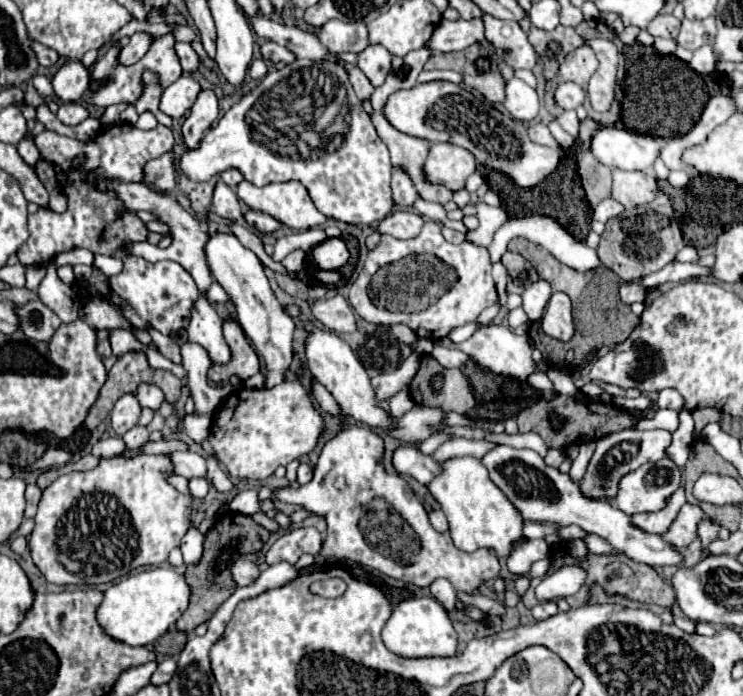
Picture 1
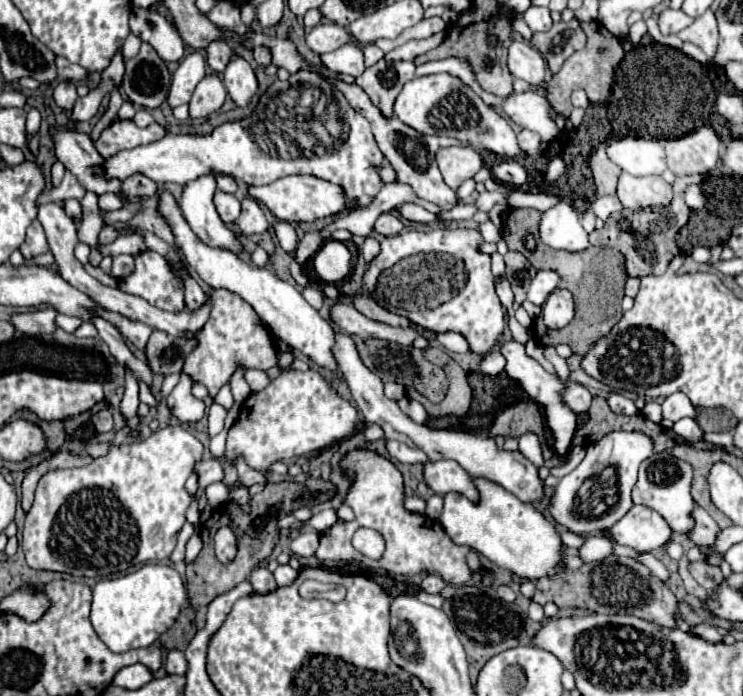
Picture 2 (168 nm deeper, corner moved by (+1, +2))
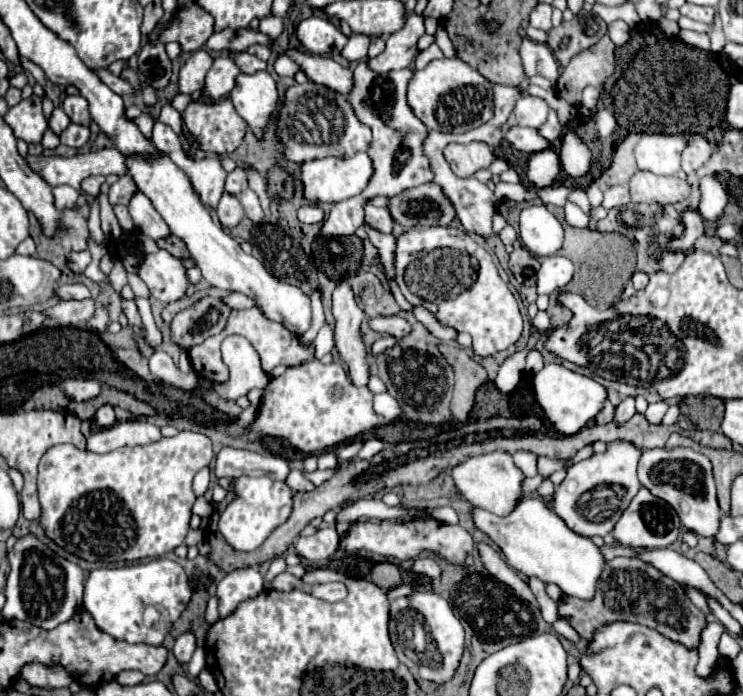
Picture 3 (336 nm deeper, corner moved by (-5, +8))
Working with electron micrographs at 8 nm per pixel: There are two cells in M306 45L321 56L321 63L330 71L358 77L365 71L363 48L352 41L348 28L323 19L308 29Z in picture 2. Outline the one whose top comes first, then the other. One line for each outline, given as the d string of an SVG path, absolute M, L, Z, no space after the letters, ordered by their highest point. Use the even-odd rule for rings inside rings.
M323 19L320 24L308 29L305 34L306 45L317 55L324 55L338 50L342 45L351 43L352 38L348 28Z
M355 41L321 56L321 63L330 71L358 77L365 71L363 48Z

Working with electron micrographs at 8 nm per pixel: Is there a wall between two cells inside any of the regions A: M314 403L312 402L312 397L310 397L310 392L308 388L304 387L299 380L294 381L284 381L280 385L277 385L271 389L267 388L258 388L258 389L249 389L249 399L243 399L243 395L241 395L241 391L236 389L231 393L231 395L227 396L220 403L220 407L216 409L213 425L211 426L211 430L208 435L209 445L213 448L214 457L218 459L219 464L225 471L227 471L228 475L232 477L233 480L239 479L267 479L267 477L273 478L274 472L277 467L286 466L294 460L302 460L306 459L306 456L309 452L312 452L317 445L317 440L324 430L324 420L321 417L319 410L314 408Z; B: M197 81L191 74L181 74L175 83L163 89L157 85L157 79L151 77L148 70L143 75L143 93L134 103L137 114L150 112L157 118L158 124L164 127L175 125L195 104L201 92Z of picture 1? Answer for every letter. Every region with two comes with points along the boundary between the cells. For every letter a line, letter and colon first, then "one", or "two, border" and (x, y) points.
A: one
B: two, border (164, 89), (160, 96), (158, 107), (176, 121)

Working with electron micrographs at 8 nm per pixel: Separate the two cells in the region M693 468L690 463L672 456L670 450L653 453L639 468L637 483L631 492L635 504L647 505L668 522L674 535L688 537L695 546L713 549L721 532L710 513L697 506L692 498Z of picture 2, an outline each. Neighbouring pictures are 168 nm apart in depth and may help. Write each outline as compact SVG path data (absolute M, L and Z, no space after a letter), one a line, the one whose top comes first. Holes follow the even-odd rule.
M670 450L653 453L639 468L637 483L631 492L635 504L647 505L668 522L674 535L689 536L694 526L693 512L697 504L692 498L693 468L690 463L672 456Z
M699 506L694 508L693 519L694 526L689 533L689 540L695 546L713 549L721 532L721 527L719 527L710 513Z

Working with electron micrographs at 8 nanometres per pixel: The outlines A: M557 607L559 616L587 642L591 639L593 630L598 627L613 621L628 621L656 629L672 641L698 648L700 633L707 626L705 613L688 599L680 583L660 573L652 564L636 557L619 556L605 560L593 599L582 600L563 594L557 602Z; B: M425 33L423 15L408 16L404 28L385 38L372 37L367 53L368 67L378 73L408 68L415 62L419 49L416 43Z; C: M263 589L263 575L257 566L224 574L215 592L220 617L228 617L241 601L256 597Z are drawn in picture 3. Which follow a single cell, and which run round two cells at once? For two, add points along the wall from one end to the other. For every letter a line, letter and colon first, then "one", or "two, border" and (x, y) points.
A: one
B: two, border (385, 38), (383, 50), (377, 55), (367, 58)
C: one

